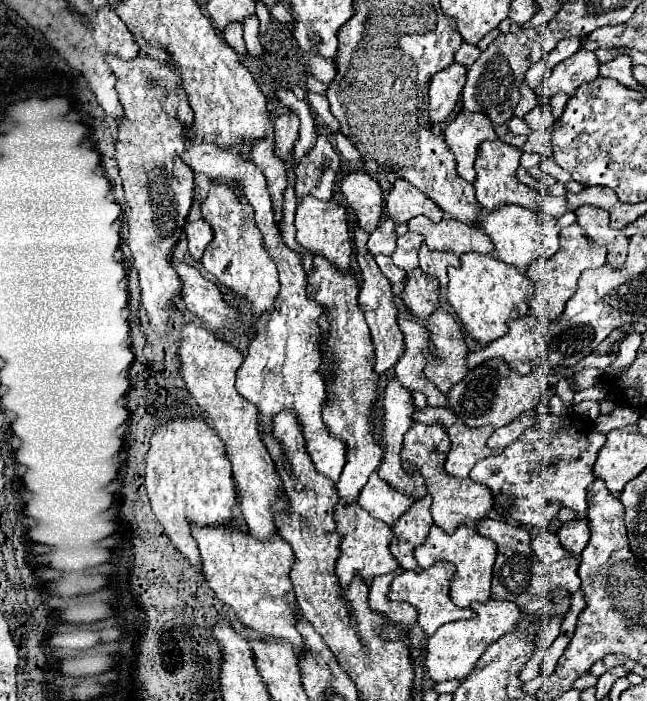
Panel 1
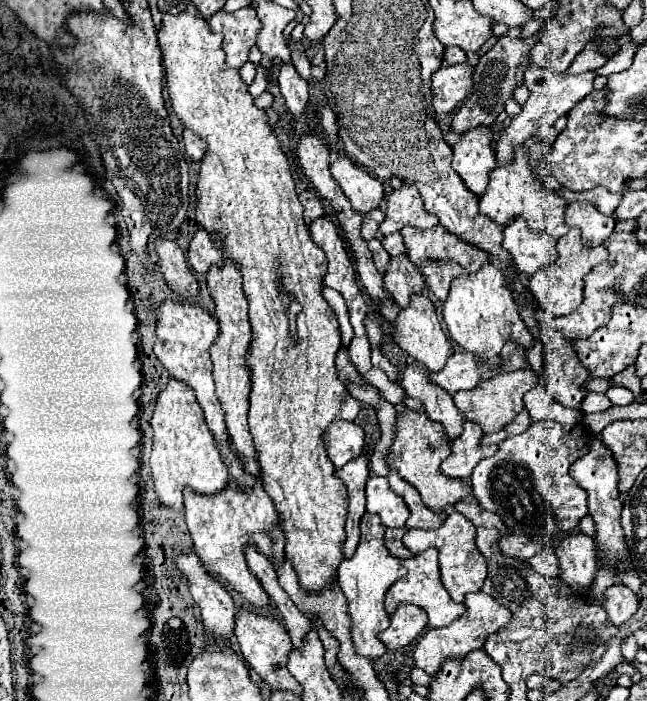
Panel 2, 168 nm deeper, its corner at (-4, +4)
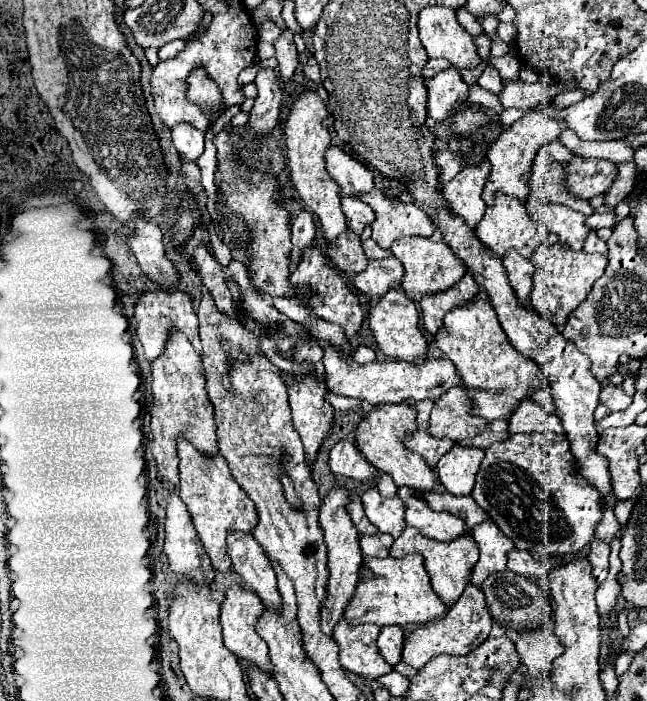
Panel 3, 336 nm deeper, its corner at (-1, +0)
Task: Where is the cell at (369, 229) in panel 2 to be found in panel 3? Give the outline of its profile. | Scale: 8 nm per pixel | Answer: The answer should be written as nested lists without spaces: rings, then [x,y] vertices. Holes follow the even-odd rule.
[[[347,196],[341,200],[341,210],[345,214],[349,230],[355,230],[355,234],[361,234],[367,224],[375,220],[375,214],[369,204],[361,202],[357,196]]]

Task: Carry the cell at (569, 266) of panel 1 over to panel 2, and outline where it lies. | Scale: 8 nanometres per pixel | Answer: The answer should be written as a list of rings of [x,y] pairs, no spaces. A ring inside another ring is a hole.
[[[570,228],[568,234],[564,234],[558,240],[558,258],[556,262],[542,266],[534,276],[544,276],[544,284],[540,284],[538,288],[528,284],[530,294],[540,302],[542,308],[550,310],[554,316],[566,316],[570,312],[574,312],[580,302],[582,302],[582,288],[584,288],[584,276],[598,264],[602,264],[608,258],[608,250],[604,246],[584,246],[580,240],[580,230],[578,228]]]

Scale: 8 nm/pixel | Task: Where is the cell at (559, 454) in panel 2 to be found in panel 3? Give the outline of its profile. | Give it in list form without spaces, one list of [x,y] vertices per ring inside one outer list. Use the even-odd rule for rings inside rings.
[[[515,434],[505,442],[493,442],[485,450],[485,460],[477,472],[477,482],[471,492],[475,502],[493,518],[493,522],[509,536],[515,548],[537,552],[541,556],[575,554],[593,540],[601,520],[603,502],[599,490],[589,484],[575,464],[569,442],[563,434]]]

